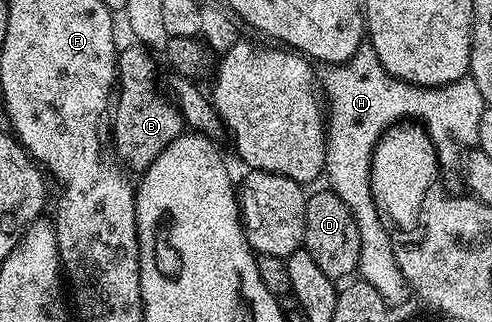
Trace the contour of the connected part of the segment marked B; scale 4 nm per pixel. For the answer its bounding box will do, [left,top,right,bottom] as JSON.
[113,44,185,171]

